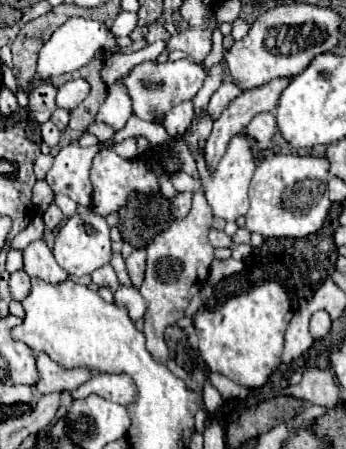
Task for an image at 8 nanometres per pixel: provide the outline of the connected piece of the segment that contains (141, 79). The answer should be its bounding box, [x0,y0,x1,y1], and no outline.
[122,58,206,120]

